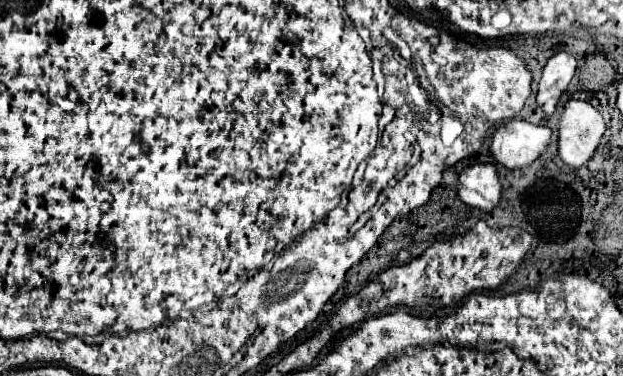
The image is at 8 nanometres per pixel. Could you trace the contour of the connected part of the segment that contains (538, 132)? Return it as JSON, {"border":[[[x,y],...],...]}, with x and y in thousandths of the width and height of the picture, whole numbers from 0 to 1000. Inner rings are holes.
{"border":[[[815,322],[790,354],[787,412],[812,449],[844,444],[860,428],[886,370],[886,343],[848,322]]]}

